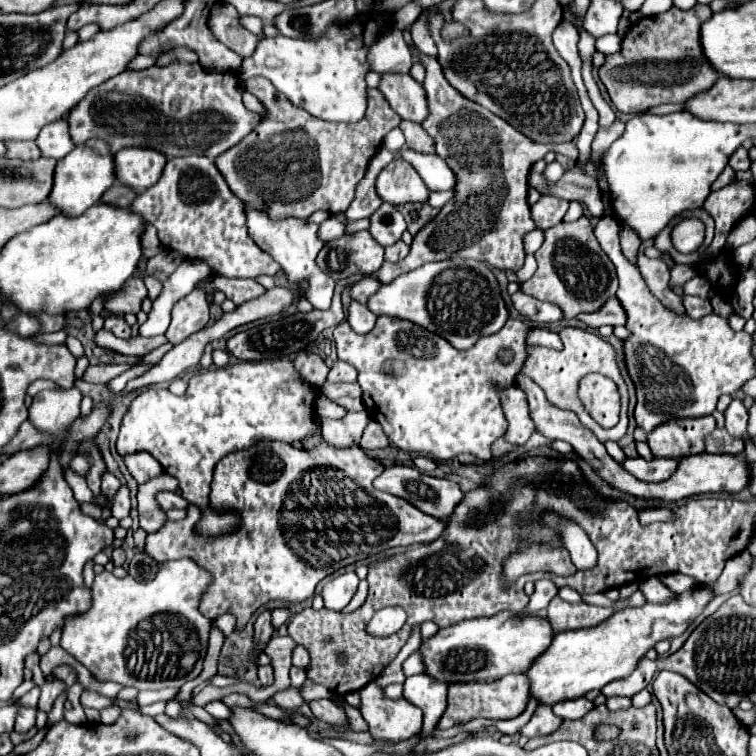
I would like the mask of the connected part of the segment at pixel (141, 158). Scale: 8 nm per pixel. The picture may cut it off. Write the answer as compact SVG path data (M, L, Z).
M123 148L115 154L117 182L135 190L147 190L163 174L167 156L153 148Z

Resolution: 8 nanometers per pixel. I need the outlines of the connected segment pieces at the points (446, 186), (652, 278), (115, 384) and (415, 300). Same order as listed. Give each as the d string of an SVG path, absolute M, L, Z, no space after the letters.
M403 150L401 156L413 164L421 180L429 190L453 190L457 184L455 172L435 154L421 154L413 150Z
M639 254L637 256L637 266L639 266L639 272L645 278L649 290L653 292L653 296L657 296L657 300L661 300L661 304L665 308L669 308L675 314L683 316L685 314L685 306L681 302L681 296L673 294L667 288L667 282L669 282L669 266L663 260L645 258L645 254Z
M140 364L134 366L133 368L130 368L129 370L125 371L115 379L111 380L107 384L107 387L113 392L121 392L125 388L129 380L145 373L147 370L149 370L149 368L151 368L151 366L153 366L153 364L148 365Z
M453 258L453 260L445 260L445 262L431 262L431 264L425 264L425 266L417 268L417 270L411 270L409 274L401 274L393 282L381 286L369 298L367 306L377 316L385 314L385 316L393 316L393 318L411 320L411 322L423 326L425 330L435 332L437 336L445 338L457 350L473 348L475 342L483 334L489 336L489 334L499 332L499 328L509 320L509 310L505 306L499 282L497 282L495 274L491 272L491 268L487 264L483 264L483 262L479 262L479 260L465 260L465 258Z

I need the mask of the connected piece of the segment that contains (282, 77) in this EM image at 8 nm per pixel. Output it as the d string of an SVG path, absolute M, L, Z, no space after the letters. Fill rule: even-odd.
M369 10L363 14L357 14L351 22L345 24L331 24L325 34L321 38L317 38L315 42L305 42L305 40L295 40L293 38L285 38L281 34L277 34L275 38L263 38L255 50L253 56L245 58L241 68L239 68L239 78L247 80L253 76L263 76L267 80L271 80L271 84L287 96L287 100L303 110L307 110L311 116L327 120L327 122L359 122L365 116L367 110L367 84L365 84L365 76L371 70L369 62L367 62L367 52L369 48L379 40L379 36L387 30L393 28L393 20L391 16L385 16L381 10Z

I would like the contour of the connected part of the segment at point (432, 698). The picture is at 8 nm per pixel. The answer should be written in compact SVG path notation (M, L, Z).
M429 674L409 676L405 680L403 696L423 710L425 722L423 722L421 738L425 740L447 708L447 684L431 678Z

